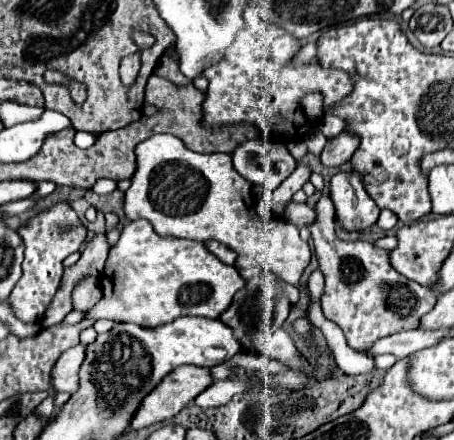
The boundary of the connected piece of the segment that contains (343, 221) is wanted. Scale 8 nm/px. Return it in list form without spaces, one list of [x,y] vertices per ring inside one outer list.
[[[357,173],[333,175],[329,181],[329,197],[335,205],[335,219],[347,231],[363,231],[377,223],[379,207],[365,191]]]

